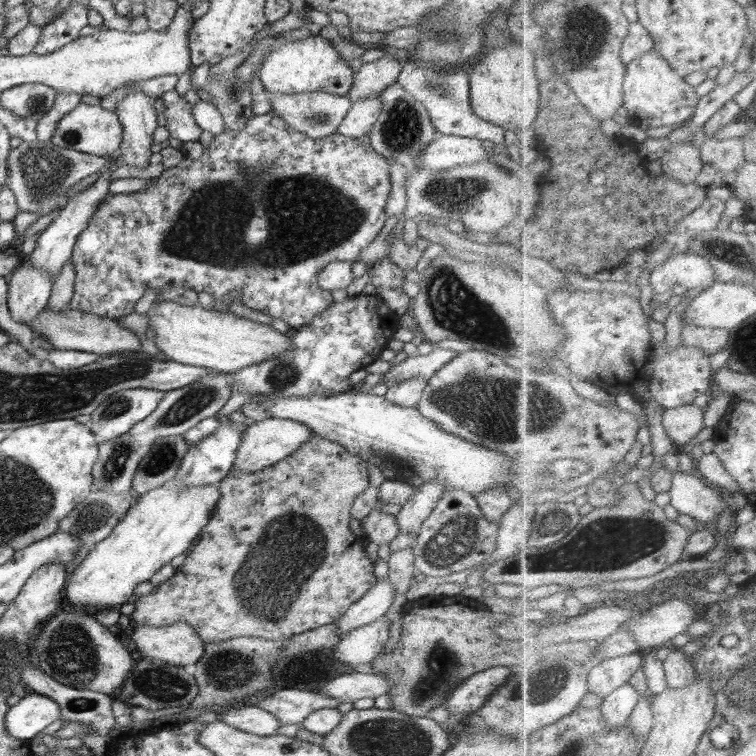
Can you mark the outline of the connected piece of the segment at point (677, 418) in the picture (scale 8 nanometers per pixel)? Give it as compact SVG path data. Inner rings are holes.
M695 404L670 408L664 414L665 428L677 445L686 445L702 435L706 427L706 407Z

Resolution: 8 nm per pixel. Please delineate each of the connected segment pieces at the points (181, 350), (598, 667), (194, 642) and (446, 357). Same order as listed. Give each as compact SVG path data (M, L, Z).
M162 299L152 303L146 312L149 327L154 332L154 344L160 348L160 354L156 359L168 359L188 366L199 366L205 369L218 371L219 373L235 373L246 366L256 365L278 353L284 353L284 349L290 349L290 343L285 334L280 333L272 326L258 323L244 317L237 317L234 313L220 312L217 309L207 310L199 302L192 306L180 304L169 299Z
M643 652L602 661L591 668L590 692L606 698L627 685L638 670L644 669Z
M184 621L168 626L134 625L132 640L147 660L158 660L166 664L183 667L196 664L205 651L205 642L196 629Z
M435 346L434 350L428 355L413 354L408 356L401 363L391 366L390 370L379 376L379 380L386 382L388 380L410 380L410 378L424 378L428 380L436 374L436 370L452 360L456 351L448 350Z

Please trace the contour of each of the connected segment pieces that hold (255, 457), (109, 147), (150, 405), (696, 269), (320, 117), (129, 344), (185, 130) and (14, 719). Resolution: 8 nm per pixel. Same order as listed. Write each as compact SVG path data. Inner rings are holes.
M268 417L261 422L250 422L237 449L232 472L252 474L276 465L276 462L281 462L284 458L292 455L298 450L298 447L306 445L314 436L316 435L312 430L298 421Z
M79 104L74 110L68 111L58 120L58 127L52 135L52 144L62 148L82 151L86 154L112 155L120 148L123 137L123 126L114 111L108 111L102 106Z
M145 388L120 389L98 405L86 426L107 442L143 422L159 406L164 395L164 391Z
M686 251L676 253L662 265L656 266L651 273L650 282L656 292L662 294L678 285L687 289L710 288L719 279L718 270L712 266L712 260L708 256Z
M324 92L271 94L269 102L272 106L271 110L280 118L283 118L290 128L315 139L336 133L340 123L345 119L350 107L352 107L352 102L348 96L337 96L336 94Z
M69 306L65 309L54 309L44 307L32 321L33 336L42 336L46 338L52 347L58 350L78 350L80 352L92 352L98 355L116 355L116 352L122 354L140 354L142 344L137 335L127 328L123 328L117 319L101 317L94 313L82 312L71 309Z
M175 90L162 94L159 98L164 103L166 130L180 142L199 141L202 128L196 124L192 114L192 105Z
M29 691L6 714L6 730L15 739L29 742L46 726L62 718L59 705L52 698Z

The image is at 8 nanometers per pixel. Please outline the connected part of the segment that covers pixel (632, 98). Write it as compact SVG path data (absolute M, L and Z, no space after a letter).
M656 49L640 56L628 66L627 82L625 83L625 108L632 123L641 128L660 128L689 122L698 112L701 98L698 88L688 84L686 78L676 69L668 58Z

